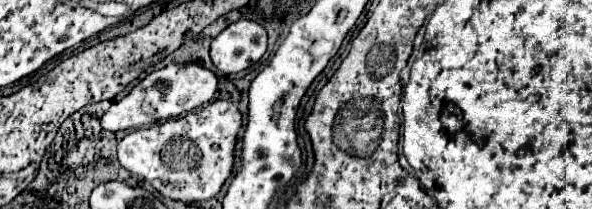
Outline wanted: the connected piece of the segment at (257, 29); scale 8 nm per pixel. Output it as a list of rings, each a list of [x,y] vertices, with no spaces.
[[[239,19],[211,43],[211,61],[221,73],[239,73],[257,63],[267,49],[267,31],[257,21]]]

